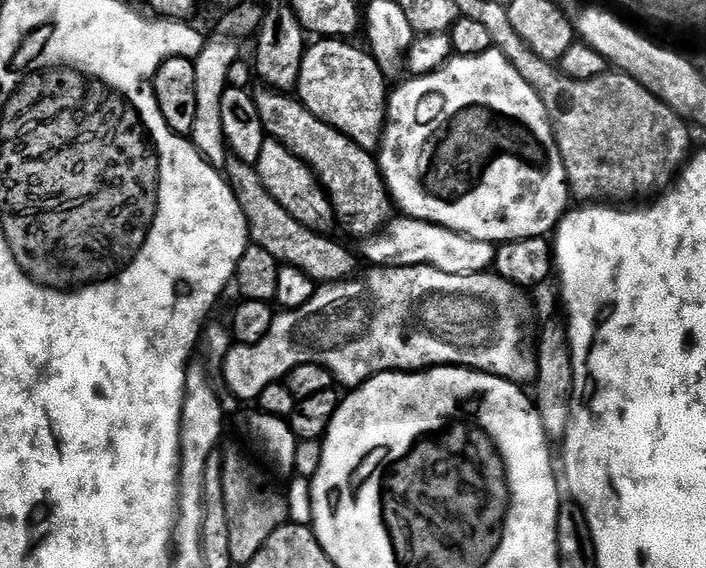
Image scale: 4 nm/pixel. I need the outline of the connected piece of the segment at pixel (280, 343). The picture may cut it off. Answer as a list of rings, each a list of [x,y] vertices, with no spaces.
[[[410,266],[409,268],[385,268],[377,267],[369,274],[368,280],[353,278],[342,280],[339,284],[326,284],[317,287],[314,298],[306,302],[301,308],[290,308],[281,311],[273,318],[273,324],[269,332],[260,342],[253,344],[239,344],[232,346],[225,358],[222,367],[222,379],[227,384],[231,395],[236,396],[241,402],[256,400],[275,380],[283,381],[294,366],[302,366],[306,362],[325,364],[333,377],[345,384],[345,389],[359,388],[361,384],[383,372],[418,372],[426,368],[439,368],[441,366],[455,366],[458,368],[476,368],[480,372],[489,372],[495,376],[506,378],[510,382],[521,386],[528,386],[536,378],[536,357],[531,351],[524,349],[524,324],[520,321],[520,312],[516,309],[516,296],[518,289],[510,282],[496,275],[495,271],[475,272],[474,274],[442,274],[442,270],[430,266]]]

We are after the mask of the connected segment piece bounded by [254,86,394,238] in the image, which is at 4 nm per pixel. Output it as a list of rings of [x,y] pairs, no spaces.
[[[271,86],[255,89],[254,97],[262,126],[269,137],[286,146],[315,174],[332,203],[334,220],[352,236],[374,236],[394,216],[392,195],[384,184],[377,157],[358,146],[334,126],[322,122],[295,95]]]

